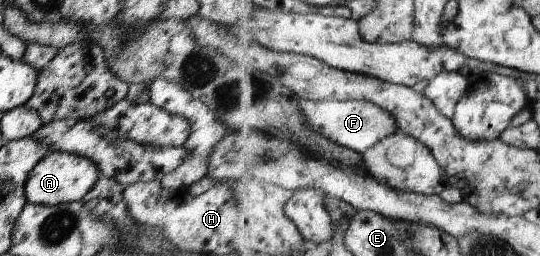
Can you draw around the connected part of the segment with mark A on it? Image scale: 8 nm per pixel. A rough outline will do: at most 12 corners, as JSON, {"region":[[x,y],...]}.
{"region":[[48,152],[24,181],[44,206],[81,201],[100,175],[86,157]]}

